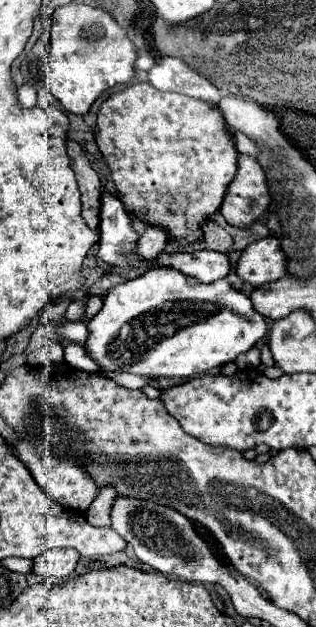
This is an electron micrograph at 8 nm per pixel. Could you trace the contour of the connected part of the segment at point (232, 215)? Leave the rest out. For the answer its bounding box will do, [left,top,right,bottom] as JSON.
[220,155,270,227]

